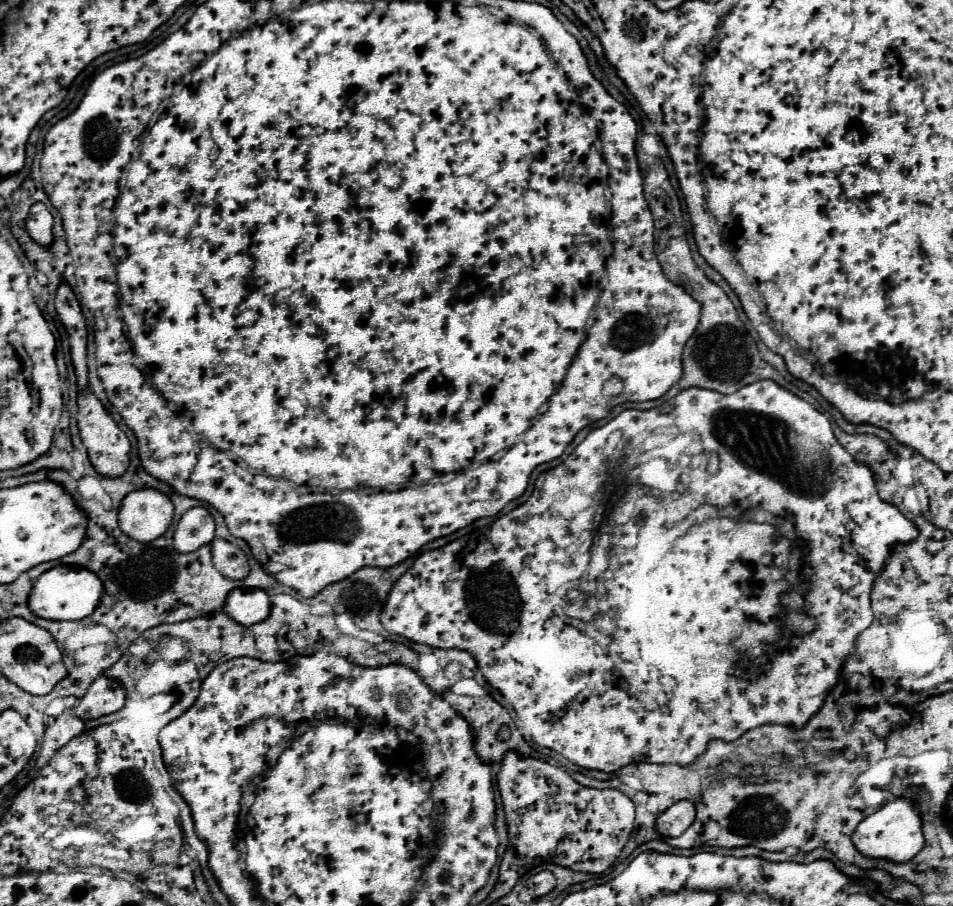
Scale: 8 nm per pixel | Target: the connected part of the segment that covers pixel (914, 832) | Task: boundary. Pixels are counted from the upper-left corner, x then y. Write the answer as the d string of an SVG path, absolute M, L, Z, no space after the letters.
M904 798L890 800L856 826L852 842L856 844L856 850L866 858L886 858L898 864L910 862L924 846L920 816L916 814L914 804L910 800Z

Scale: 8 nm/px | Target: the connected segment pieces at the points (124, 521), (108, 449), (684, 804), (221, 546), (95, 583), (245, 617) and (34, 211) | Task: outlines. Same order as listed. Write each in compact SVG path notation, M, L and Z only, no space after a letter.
M154 488L130 492L118 508L120 530L138 542L152 542L162 536L174 516L168 496Z
M90 394L90 396L80 400L78 430L80 430L82 442L84 442L86 450L88 450L90 462L92 462L94 470L100 476L118 478L118 476L122 476L126 472L126 468L130 464L130 442L128 442L126 434L116 426L112 416L106 412L106 408L100 404L100 400L94 394Z
M680 800L672 804L668 810L658 814L656 818L656 832L664 838L680 836L692 822L694 822L694 804L688 800Z
M216 538L210 546L212 546L214 566L220 574L224 574L226 578L232 578L232 580L240 580L240 578L248 576L248 570L250 570L248 558L240 548L236 548L234 544L230 544L222 538Z
M58 564L36 580L28 598L28 608L32 610L32 614L46 620L82 620L94 612L100 602L102 590L102 582L94 572L86 568Z
M236 588L228 594L224 612L238 624L252 626L260 620L266 620L270 614L270 600L264 590L258 588Z
M40 202L34 204L26 218L26 228L28 228L30 238L40 246L52 246L52 242L54 242L52 226L54 226L54 218L52 218L50 210Z

